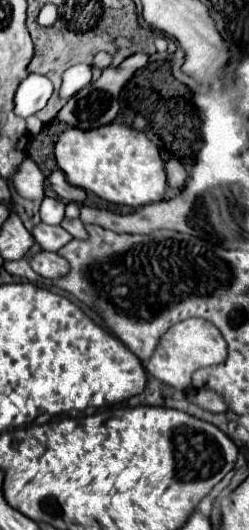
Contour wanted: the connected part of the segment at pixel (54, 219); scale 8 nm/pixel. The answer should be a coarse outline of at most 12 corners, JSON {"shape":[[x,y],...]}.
{"shape":[[43,199],[41,219],[59,225],[65,217],[61,199]]}

